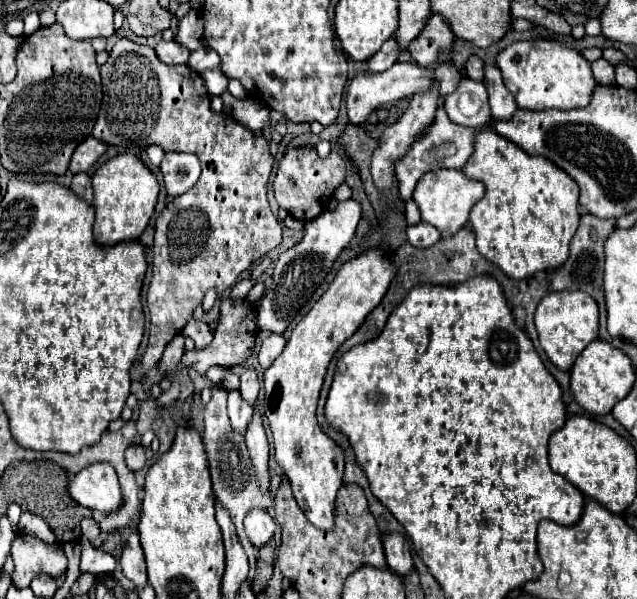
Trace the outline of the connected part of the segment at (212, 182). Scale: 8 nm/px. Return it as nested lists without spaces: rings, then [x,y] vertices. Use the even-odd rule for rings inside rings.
[[[128,37],[118,39],[110,51],[108,61],[100,67],[100,73],[104,101],[92,131],[96,139],[124,149],[158,145],[164,151],[186,151],[196,155],[202,165],[202,175],[198,183],[182,197],[170,201],[156,219],[152,245],[152,281],[146,297],[146,305],[150,311],[148,347],[142,355],[142,361],[134,361],[130,369],[130,379],[142,383],[148,377],[150,369],[162,357],[164,347],[184,329],[184,325],[192,317],[192,311],[202,303],[204,295],[210,289],[216,289],[220,297],[236,283],[242,271],[246,271],[254,261],[280,245],[282,227],[270,211],[266,199],[274,155],[270,153],[268,141],[264,137],[256,137],[248,127],[240,125],[228,113],[212,113],[210,93],[206,93],[206,85],[196,71],[192,71],[188,65],[164,65],[156,57],[154,49],[148,45],[134,43]]]

